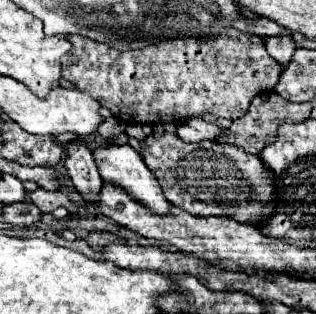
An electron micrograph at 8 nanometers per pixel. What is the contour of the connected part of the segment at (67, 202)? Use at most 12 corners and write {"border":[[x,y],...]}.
{"border":[[37,189],[31,201],[41,213],[67,207],[77,213],[77,205],[61,191]]}

